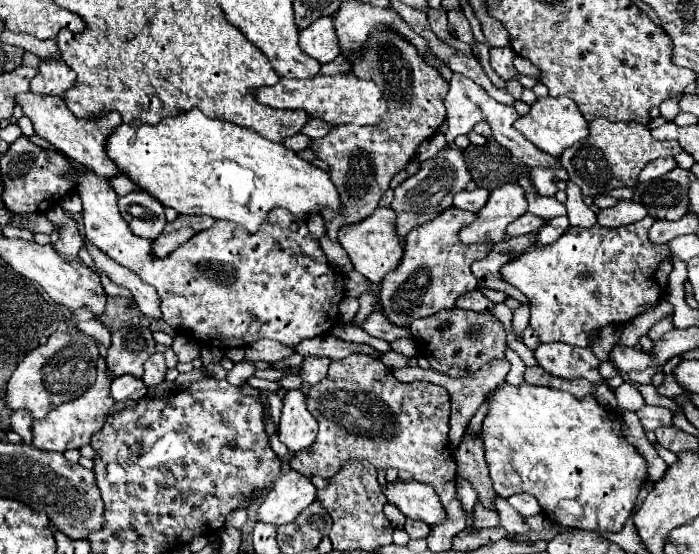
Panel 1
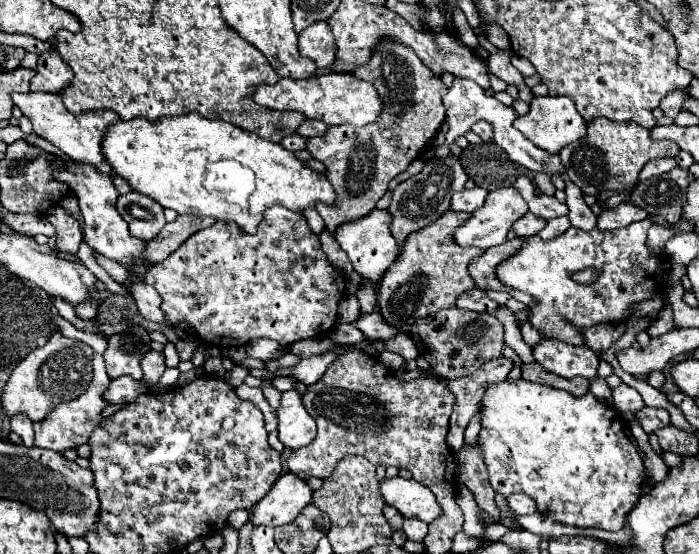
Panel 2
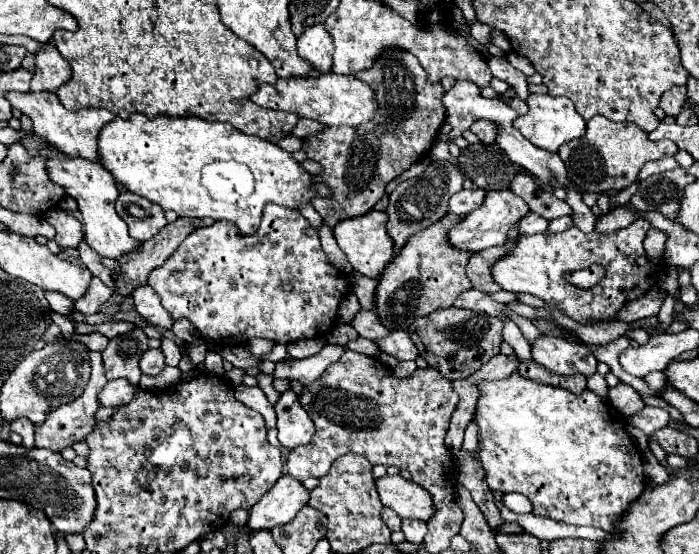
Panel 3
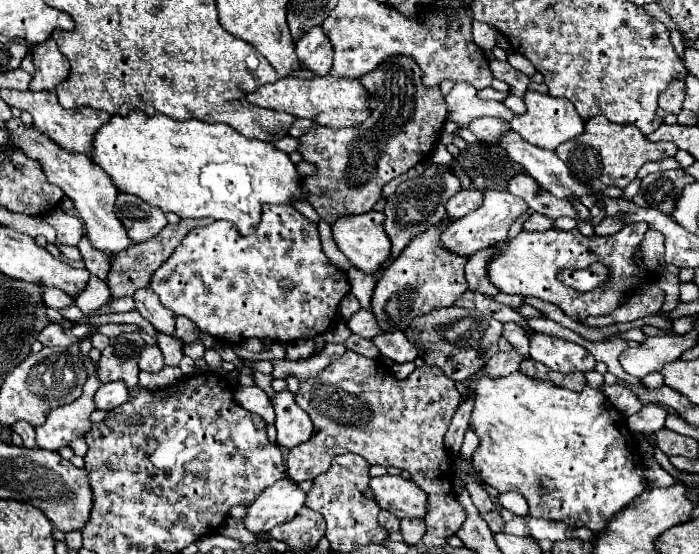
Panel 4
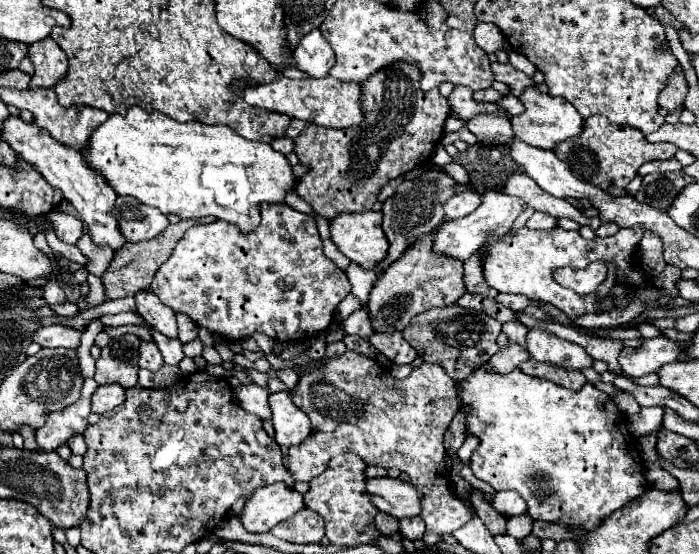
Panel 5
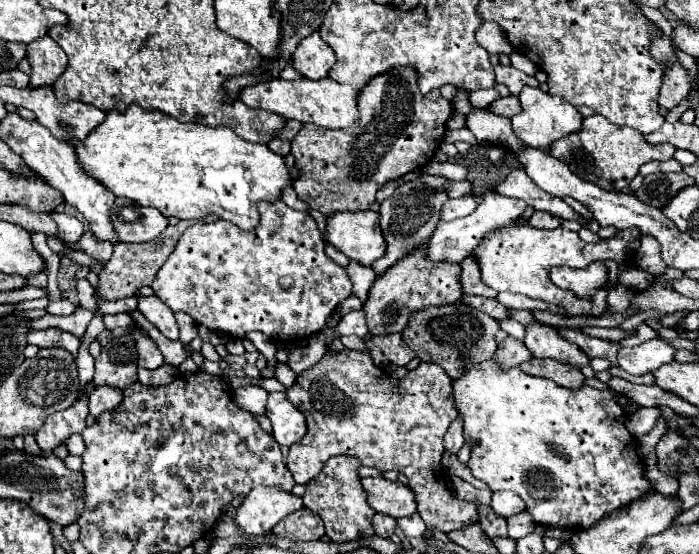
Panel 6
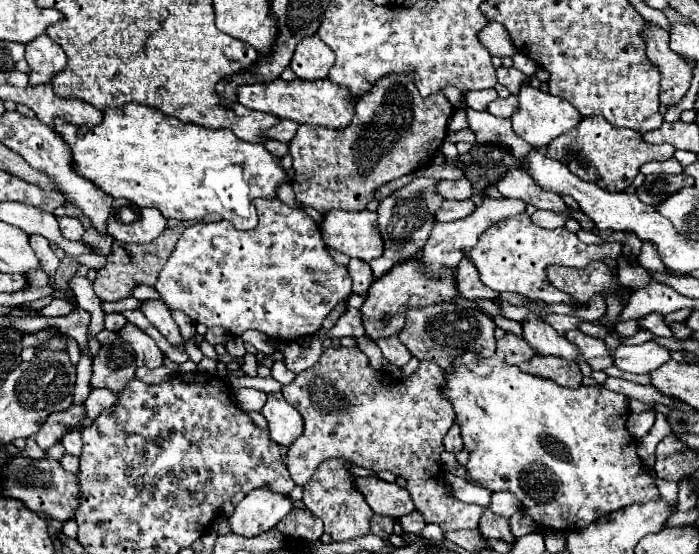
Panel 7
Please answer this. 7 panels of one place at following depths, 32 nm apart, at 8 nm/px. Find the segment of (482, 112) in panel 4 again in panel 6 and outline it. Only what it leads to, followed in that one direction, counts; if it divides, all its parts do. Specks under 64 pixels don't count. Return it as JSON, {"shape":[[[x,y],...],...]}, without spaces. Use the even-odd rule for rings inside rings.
{"shape":[[[458,90],[458,92],[454,94],[454,98],[452,98],[452,106],[454,106],[454,112],[456,112],[456,114],[462,114],[464,118],[470,116],[470,112],[478,110],[478,108],[472,106],[472,102],[470,102],[470,92],[468,92],[468,90]]]}

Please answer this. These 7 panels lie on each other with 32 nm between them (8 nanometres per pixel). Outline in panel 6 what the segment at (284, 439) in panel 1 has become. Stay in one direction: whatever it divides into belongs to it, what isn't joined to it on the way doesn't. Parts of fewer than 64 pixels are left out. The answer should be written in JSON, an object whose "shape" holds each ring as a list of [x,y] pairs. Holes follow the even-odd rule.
{"shape":[[[272,392],[268,396],[266,416],[272,422],[272,436],[280,446],[292,446],[308,432],[304,414],[286,398],[286,392]]]}

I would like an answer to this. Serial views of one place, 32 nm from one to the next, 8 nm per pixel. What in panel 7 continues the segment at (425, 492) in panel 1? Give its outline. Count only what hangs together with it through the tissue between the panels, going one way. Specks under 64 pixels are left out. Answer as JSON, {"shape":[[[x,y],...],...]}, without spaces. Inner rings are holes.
{"shape":[[[376,476],[356,478],[356,480],[358,480],[356,486],[360,488],[360,492],[364,492],[368,506],[376,514],[402,518],[416,510],[410,492],[406,488],[400,488],[396,482],[386,482]]]}

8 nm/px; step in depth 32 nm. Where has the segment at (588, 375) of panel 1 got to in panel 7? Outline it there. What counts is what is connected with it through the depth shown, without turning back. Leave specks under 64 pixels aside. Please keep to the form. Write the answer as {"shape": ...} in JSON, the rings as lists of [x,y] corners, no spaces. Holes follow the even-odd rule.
{"shape":[[[530,312],[524,322],[524,340],[536,350],[538,356],[560,356],[570,362],[580,360],[580,350],[550,324],[534,316],[534,312]]]}

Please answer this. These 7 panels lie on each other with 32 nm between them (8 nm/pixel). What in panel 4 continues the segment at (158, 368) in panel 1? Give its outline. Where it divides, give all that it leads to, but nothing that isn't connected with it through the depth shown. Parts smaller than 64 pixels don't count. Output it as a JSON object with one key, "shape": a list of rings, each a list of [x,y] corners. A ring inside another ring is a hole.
{"shape":[[[146,346],[138,364],[140,364],[140,370],[156,374],[164,366],[164,356],[162,356],[162,352],[160,352],[158,346]]]}

